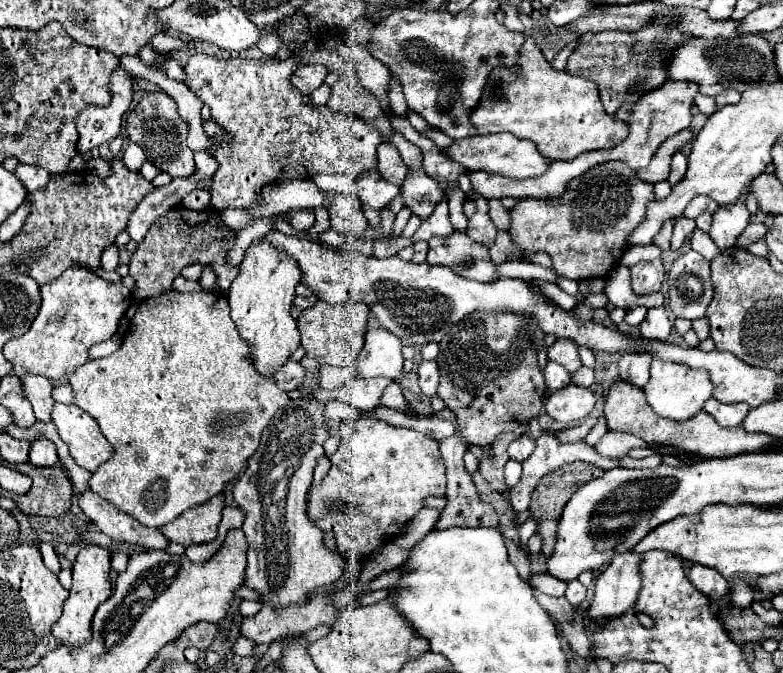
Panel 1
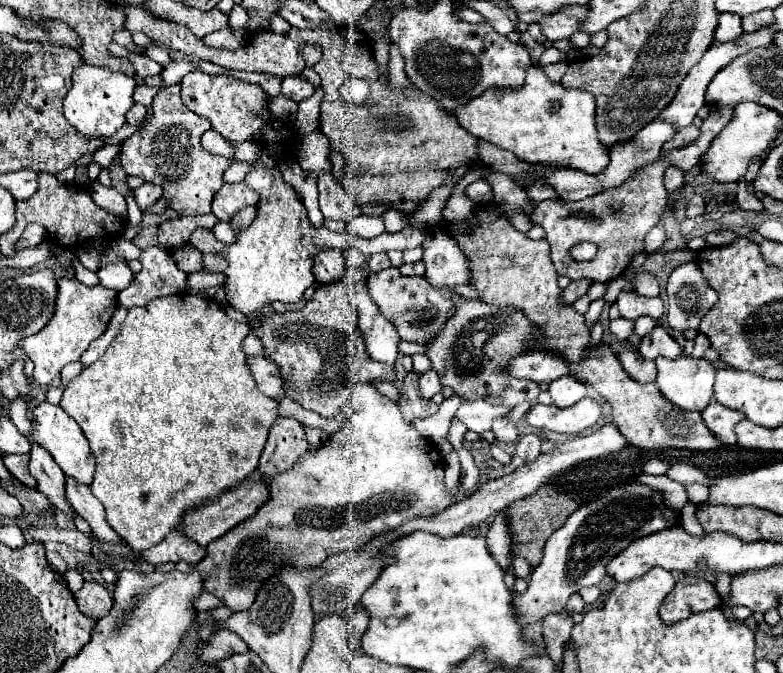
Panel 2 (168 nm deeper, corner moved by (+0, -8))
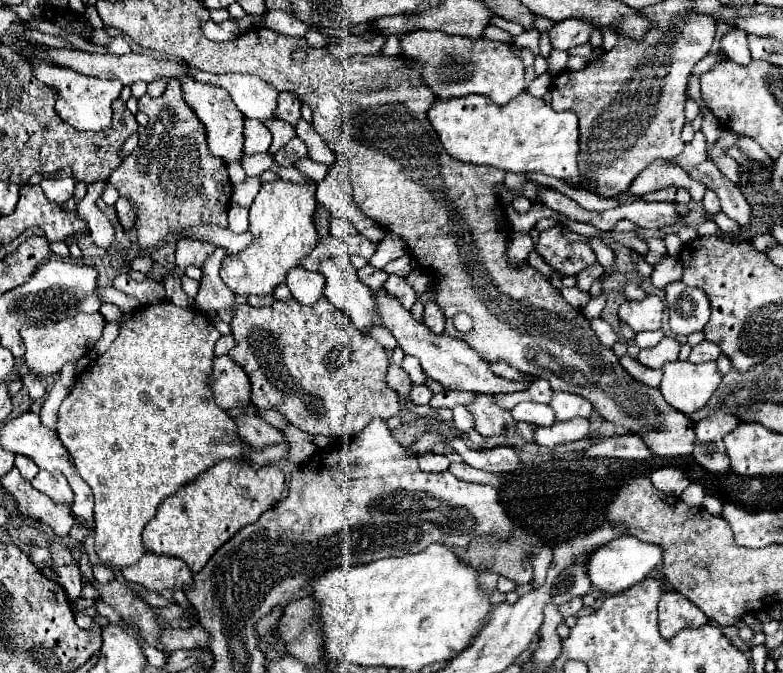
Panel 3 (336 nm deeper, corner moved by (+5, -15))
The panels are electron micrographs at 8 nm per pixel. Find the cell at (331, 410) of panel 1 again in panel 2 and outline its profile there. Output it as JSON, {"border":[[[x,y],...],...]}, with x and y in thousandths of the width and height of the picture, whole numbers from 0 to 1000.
{"border":[[[390,636],[390,648],[392,648],[392,657],[402,660],[405,666],[415,660],[415,654],[420,654],[420,645],[415,645],[413,639],[405,639],[405,636]]]}

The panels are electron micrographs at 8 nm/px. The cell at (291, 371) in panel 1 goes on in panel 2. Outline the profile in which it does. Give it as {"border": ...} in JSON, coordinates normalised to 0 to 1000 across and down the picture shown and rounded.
{"border":[[[315,529],[315,544],[321,547],[321,559],[331,577],[344,591],[361,591],[361,562],[356,559],[356,547],[346,541],[338,529]]]}

